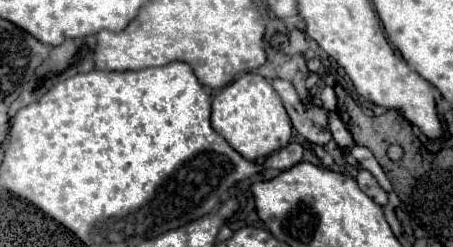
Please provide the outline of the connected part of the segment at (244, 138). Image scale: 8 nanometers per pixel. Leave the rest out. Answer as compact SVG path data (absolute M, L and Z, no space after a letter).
M243 74L225 88L221 88L213 98L211 126L221 134L233 150L237 150L247 160L267 158L279 148L287 146L291 140L291 120L281 104L281 98L273 90L271 82L259 74Z

